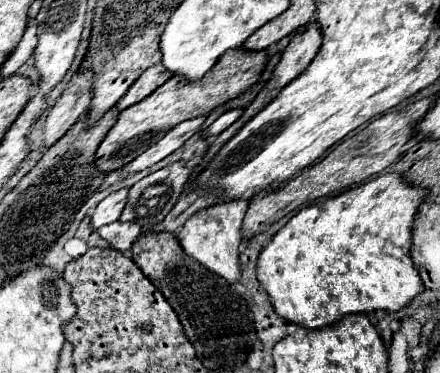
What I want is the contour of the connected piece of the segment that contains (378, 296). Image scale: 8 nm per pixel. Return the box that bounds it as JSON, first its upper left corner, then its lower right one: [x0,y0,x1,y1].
[256,174,424,330]

